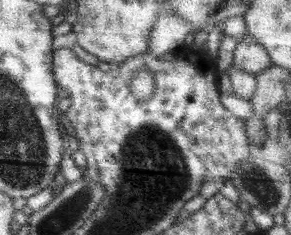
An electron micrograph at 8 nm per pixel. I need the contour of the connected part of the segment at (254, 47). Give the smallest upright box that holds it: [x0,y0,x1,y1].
[229,31,271,77]

